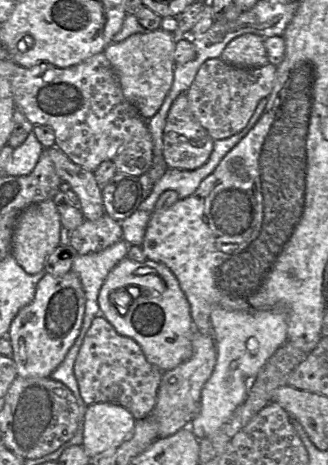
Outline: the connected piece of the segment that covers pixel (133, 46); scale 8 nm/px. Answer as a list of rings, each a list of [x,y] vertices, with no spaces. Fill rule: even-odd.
[[[159,28],[133,34],[119,43],[111,42],[104,50],[124,97],[138,109],[140,115],[146,120],[158,112],[173,83],[174,50],[177,37],[175,33]]]

